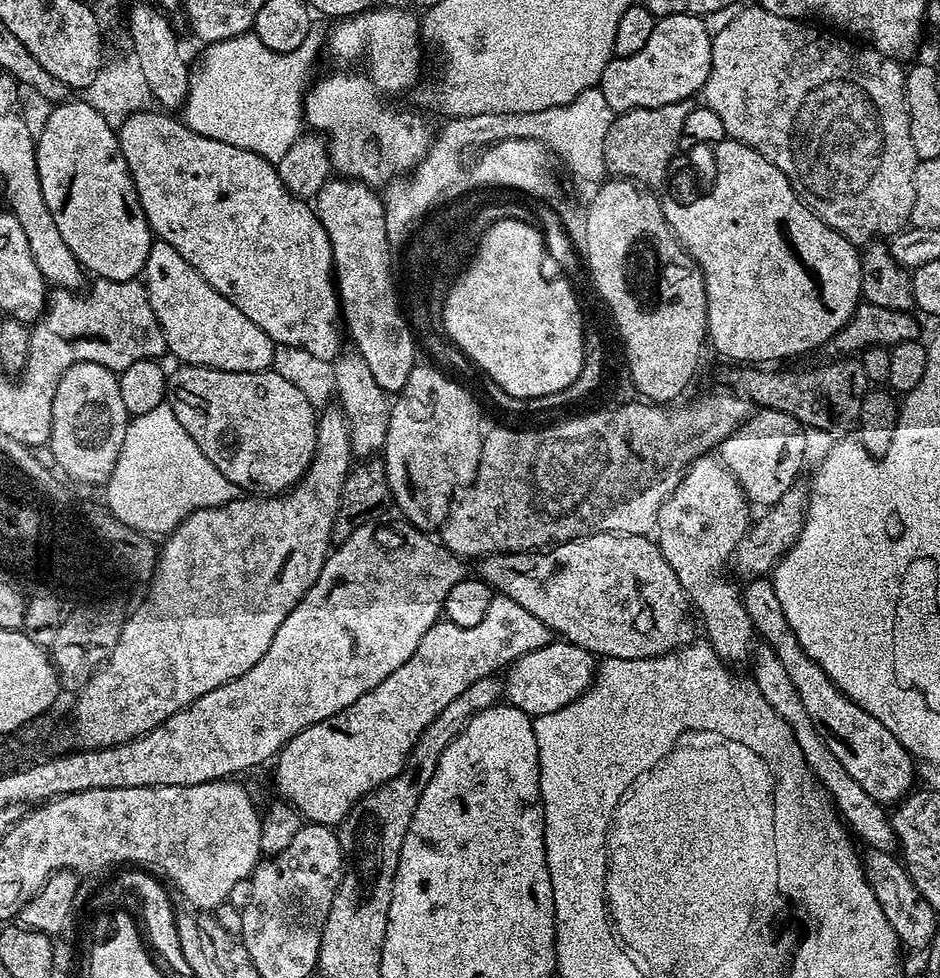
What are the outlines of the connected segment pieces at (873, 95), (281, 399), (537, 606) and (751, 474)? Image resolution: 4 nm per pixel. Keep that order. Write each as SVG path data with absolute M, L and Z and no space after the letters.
M759 6L741 7L738 18L734 18L734 22L729 22L723 30L718 30L712 37L712 61L710 62L710 74L702 89L703 103L710 110L714 110L714 114L718 114L727 139L742 142L758 150L758 154L762 154L770 162L774 162L774 166L778 166L778 170L786 174L792 188L800 195L800 199L811 212L818 214L818 218L822 218L826 226L838 230L838 234L845 236L852 244L863 246L877 238L895 236L896 233L904 231L912 219L914 170L918 161L914 141L910 139L908 103L904 97L905 69L901 61L891 56L884 56L875 48L861 46L843 35L833 34L831 31L823 32L823 30L828 31L823 27L813 26L803 19L791 20L785 16L770 14L770 10Z
M180 364L171 369L166 402L206 458L245 493L281 495L312 465L318 408L273 370L231 372Z
M592 532L588 536L579 536L576 540L566 540L559 544L553 544L547 550L533 550L531 552L493 552L479 561L479 579L485 580L493 593L510 598L522 606L522 610L530 610L534 618L538 618L549 630L561 640L568 640L572 644L582 646L582 650L591 652L597 658L626 658L637 660L638 658L650 658L651 656L664 656L667 652L674 652L677 648L689 643L692 636L692 620L688 617L690 605L685 596L674 570L666 562L666 558L660 552L660 546L655 539L648 536L635 536L634 534L622 534L621 532Z
M772 408L757 413L736 431L728 433L720 441L718 452L749 501L753 505L771 506L782 498L782 494L786 494L786 490L790 490L792 484L801 479L800 467L804 464L808 440L804 437L805 425L798 423L790 414L776 412Z

